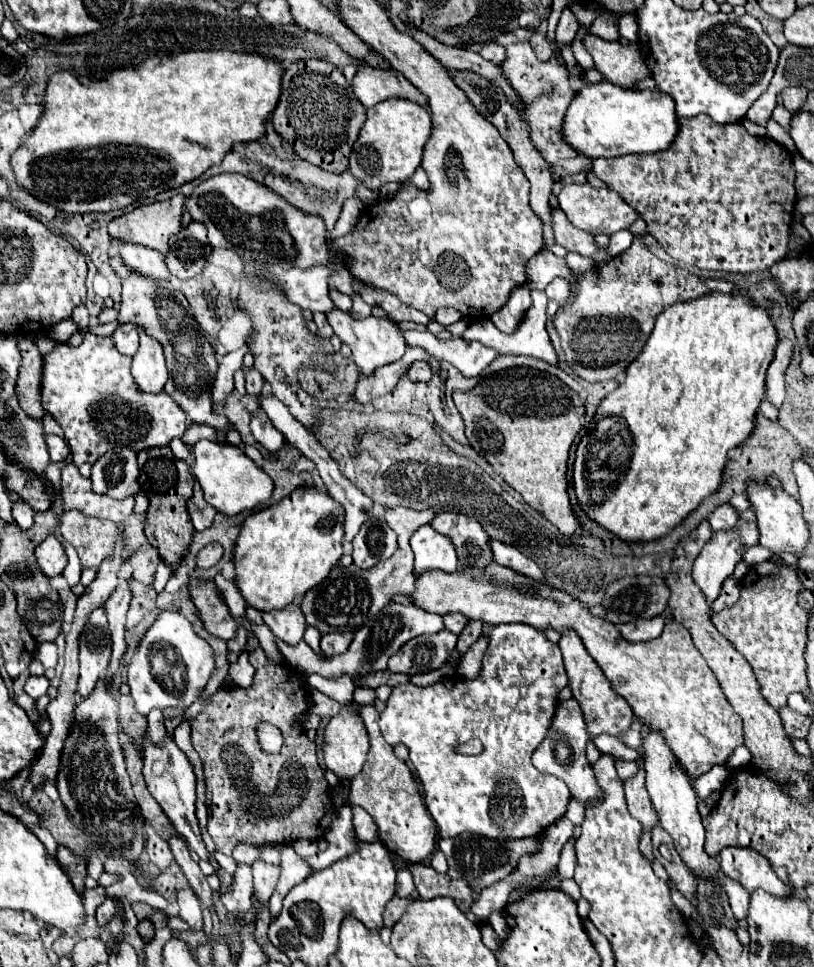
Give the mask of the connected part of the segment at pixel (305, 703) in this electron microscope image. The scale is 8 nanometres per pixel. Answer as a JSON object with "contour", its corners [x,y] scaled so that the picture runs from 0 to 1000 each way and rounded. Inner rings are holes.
{"contour":[[[323,671],[311,673],[306,684],[316,692],[311,708],[303,713],[294,708],[271,708],[267,717],[254,723],[249,735],[235,746],[235,764],[247,783],[254,812],[254,861],[264,870],[267,880],[276,884],[284,884],[291,872],[321,876],[353,874],[365,868],[394,868],[412,845],[412,835],[404,826],[404,810],[399,808],[397,795],[389,789],[389,770],[380,766],[370,754],[370,744],[380,733],[380,719],[372,698],[365,696],[365,692],[360,692],[353,684],[330,684]],[[321,746],[343,752],[348,760],[348,772],[343,781],[330,781],[321,775],[316,766],[316,750]]]}

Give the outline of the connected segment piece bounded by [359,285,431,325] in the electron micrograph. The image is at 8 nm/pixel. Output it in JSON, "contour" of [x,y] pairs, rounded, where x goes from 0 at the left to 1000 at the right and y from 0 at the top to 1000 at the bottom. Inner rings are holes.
{"contour":[[[443,295],[441,301],[443,301],[443,309],[448,313],[463,315],[463,317],[473,320],[483,332],[507,332],[507,334],[517,334],[517,336],[525,336],[529,332],[522,324],[517,324],[517,322],[512,322],[512,320],[493,313],[485,305],[471,301],[471,299]]]}

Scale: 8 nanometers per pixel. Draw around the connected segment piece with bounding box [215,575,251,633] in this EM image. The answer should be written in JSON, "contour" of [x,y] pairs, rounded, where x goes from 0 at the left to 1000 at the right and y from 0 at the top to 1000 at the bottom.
{"contour":[[[267,595],[267,597],[264,597],[264,605],[274,609],[276,624],[279,624],[279,628],[281,628],[284,636],[286,636],[294,644],[299,644],[299,646],[303,648],[303,653],[308,655],[308,648],[303,646],[303,642],[299,642],[299,640],[296,640],[296,636],[301,634],[301,619],[296,617],[296,611],[294,611],[284,601],[274,599],[274,595]]]}

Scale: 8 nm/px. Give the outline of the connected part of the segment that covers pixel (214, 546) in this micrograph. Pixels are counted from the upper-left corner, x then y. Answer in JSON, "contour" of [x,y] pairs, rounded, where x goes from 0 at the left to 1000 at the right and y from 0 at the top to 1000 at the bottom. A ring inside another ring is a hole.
{"contour":[[[257,562],[257,564],[252,564],[244,572],[242,572],[242,586],[244,588],[257,588],[257,586],[262,586],[262,584],[267,584],[269,582],[269,578],[274,576],[274,566],[271,566],[271,562]]]}

